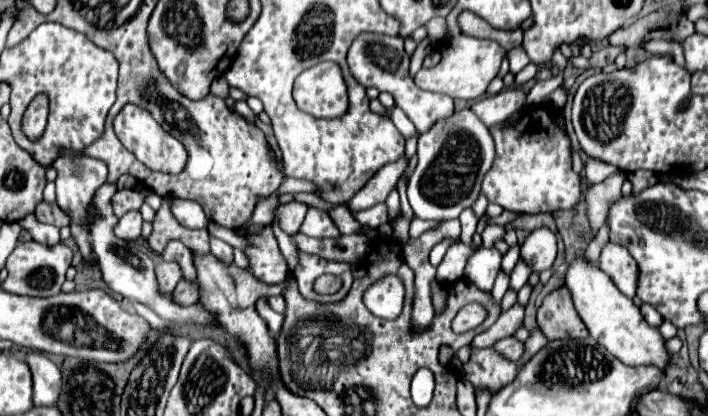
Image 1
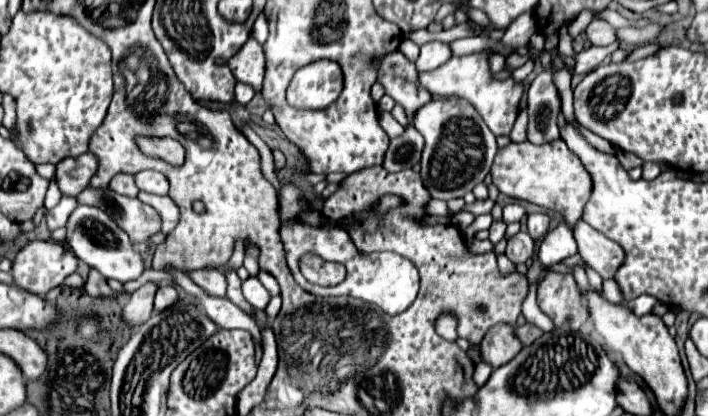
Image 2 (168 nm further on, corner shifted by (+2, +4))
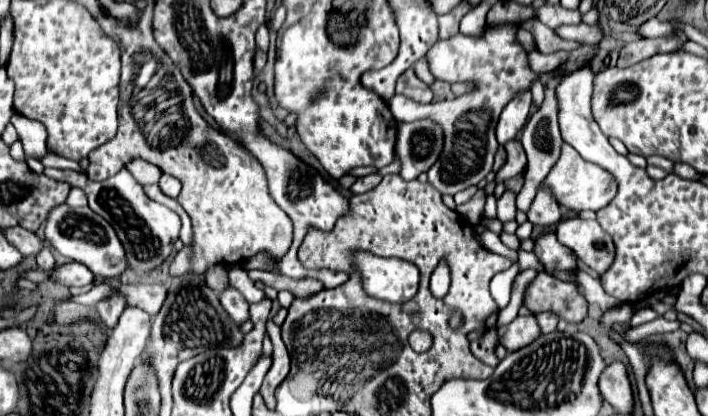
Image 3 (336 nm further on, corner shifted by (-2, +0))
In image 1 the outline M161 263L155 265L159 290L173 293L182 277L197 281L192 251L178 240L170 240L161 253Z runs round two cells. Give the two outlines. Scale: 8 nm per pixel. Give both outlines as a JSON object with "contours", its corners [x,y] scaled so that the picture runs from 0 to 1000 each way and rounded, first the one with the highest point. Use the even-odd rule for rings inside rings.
{"contours":[[[[240,577],[227,608],[233,630],[249,630],[257,649],[258,666],[278,675],[277,642],[274,642],[271,603],[251,577]]],[[[230,625],[219,637],[219,656],[225,697],[232,704],[244,704],[251,678],[258,666],[257,649],[249,630],[233,630]]]]}

